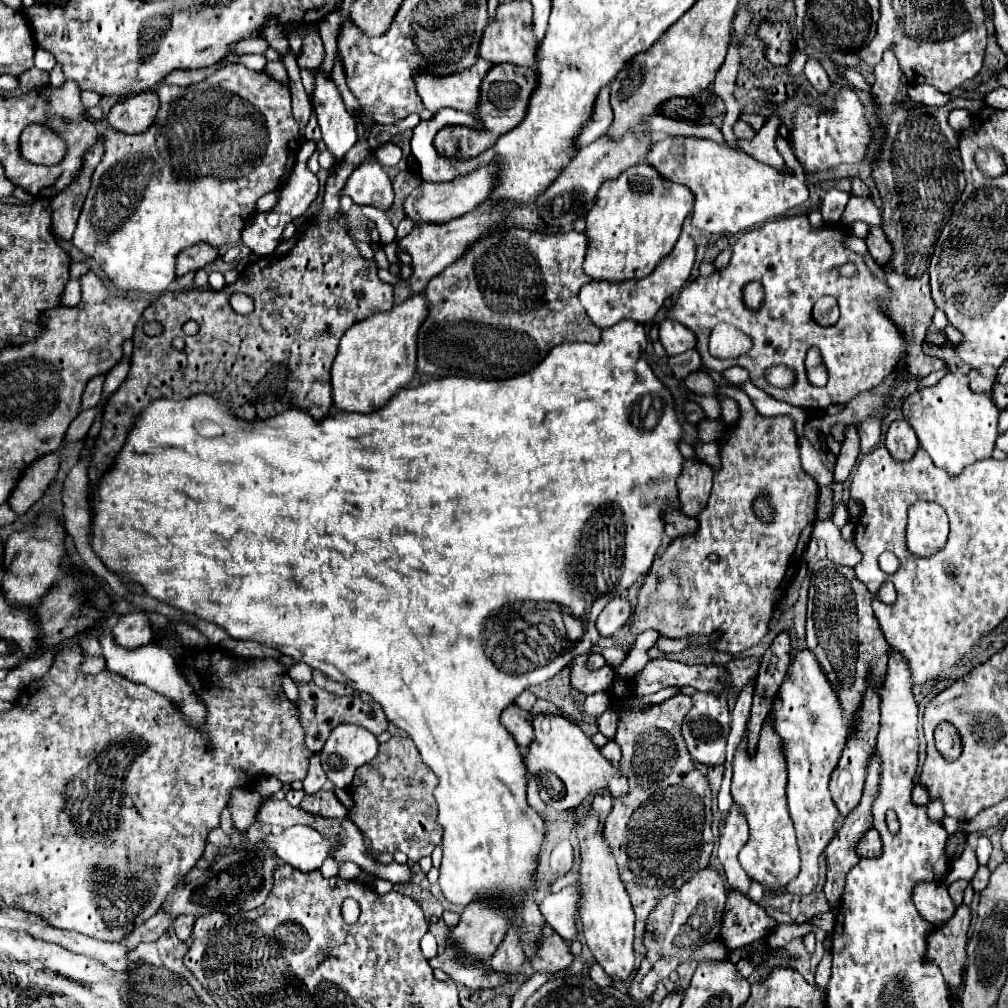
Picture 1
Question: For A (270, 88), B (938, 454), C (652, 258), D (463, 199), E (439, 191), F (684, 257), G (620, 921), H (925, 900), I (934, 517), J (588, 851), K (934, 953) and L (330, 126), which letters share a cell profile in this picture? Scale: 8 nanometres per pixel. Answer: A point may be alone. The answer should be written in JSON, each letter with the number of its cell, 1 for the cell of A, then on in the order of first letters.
{"A":1,"B":2,"C":3,"D":4,"E":4,"F":5,"G":6,"H":7,"I":8,"J":6,"K":9,"L":10}

